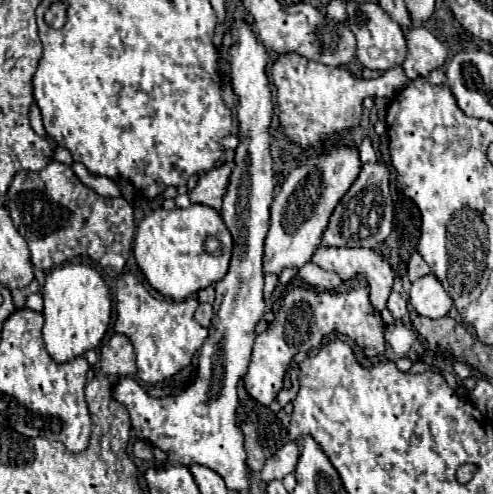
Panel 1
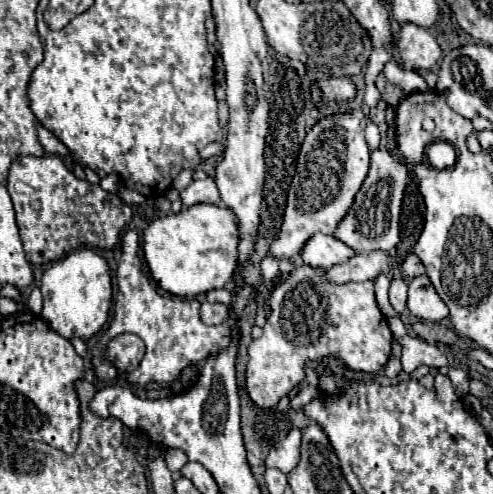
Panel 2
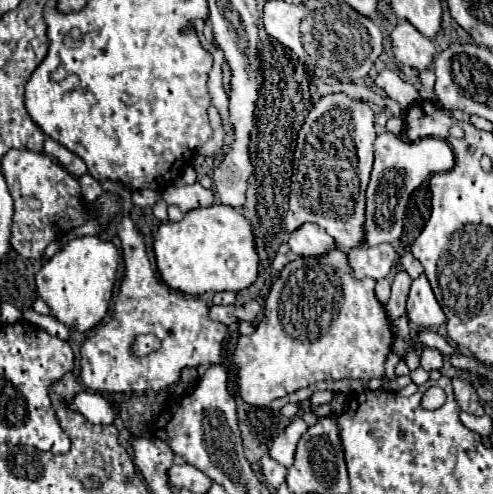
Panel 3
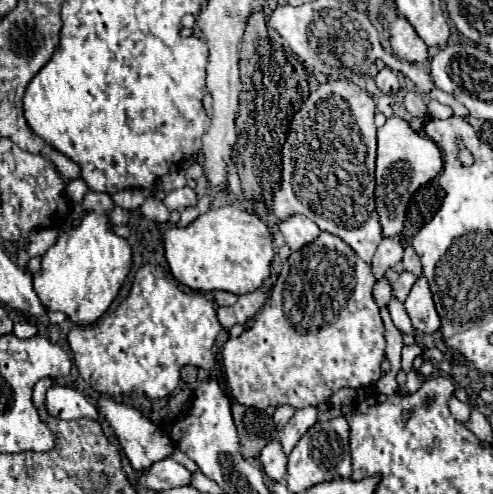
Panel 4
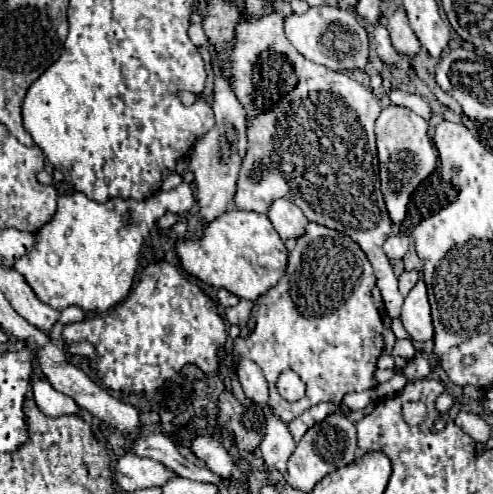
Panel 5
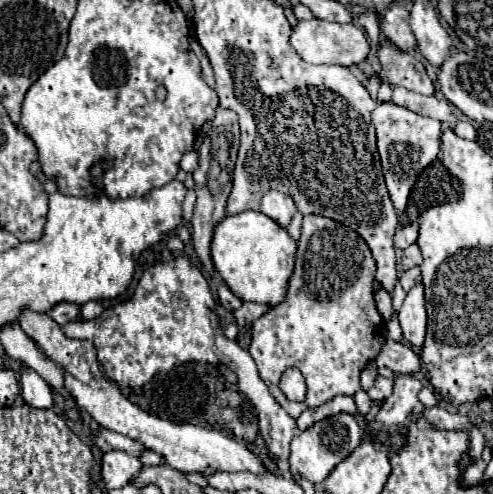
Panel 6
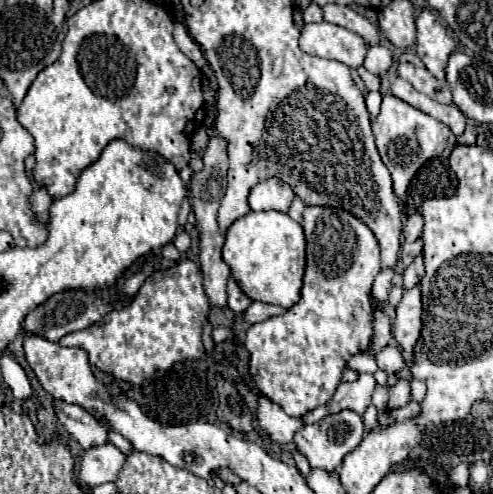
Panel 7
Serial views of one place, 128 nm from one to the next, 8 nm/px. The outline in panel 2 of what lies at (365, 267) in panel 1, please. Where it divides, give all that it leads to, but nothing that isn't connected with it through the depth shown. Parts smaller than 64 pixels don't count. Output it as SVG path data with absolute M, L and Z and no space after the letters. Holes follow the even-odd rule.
M314 234L300 258L304 260L304 264L312 266L312 268L332 268L334 264L344 264L348 262L356 252L352 248L348 248L346 244L340 244L340 240L336 240L334 236L326 236L326 234ZM380 274L380 276L374 280L376 302L378 302L378 306L380 306L380 310L382 310L382 314L384 314L386 318L396 316L394 308L392 308L390 302L388 302L388 286L390 286L390 280L386 278L386 274Z

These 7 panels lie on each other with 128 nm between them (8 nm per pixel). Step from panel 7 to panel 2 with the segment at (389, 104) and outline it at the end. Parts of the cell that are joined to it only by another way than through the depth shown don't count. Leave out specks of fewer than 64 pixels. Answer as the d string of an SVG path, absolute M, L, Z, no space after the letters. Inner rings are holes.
M434 142L426 150L426 158L434 168L450 168L456 162L456 152L448 142ZM374 150L370 154L370 172L364 180L364 184L360 186L360 192L356 194L356 200L348 212L348 216L344 216L344 220L340 220L334 236L344 242L346 246L358 250L358 252L372 252L372 250L390 250L398 244L400 240L400 208L402 208L402 196L404 196L404 188L410 182L410 170L406 164L400 164L396 160L394 154L390 154L388 150Z

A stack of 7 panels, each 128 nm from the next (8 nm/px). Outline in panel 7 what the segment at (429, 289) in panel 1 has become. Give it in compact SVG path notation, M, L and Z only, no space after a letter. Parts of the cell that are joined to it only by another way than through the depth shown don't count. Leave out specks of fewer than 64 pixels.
M414 286L404 290L404 296L396 308L396 322L394 322L394 338L402 346L404 352L412 354L422 328L422 302L420 302L420 288Z

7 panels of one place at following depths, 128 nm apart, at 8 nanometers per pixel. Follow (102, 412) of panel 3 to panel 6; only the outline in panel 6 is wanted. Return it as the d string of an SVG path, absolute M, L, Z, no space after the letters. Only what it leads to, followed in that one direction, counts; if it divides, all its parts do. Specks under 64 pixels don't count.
M26 368L22 372L20 378L20 386L22 386L22 398L34 406L34 408L52 408L54 398L52 398L52 388L46 380L42 380L42 376L38 376L32 368Z

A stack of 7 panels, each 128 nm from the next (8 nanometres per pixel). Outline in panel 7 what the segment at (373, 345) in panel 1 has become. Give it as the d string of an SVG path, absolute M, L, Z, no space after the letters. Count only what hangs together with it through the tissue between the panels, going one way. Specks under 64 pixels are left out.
M308 206L304 210L304 236L306 236L306 270L300 300L282 316L268 318L252 324L246 334L246 350L250 352L250 374L258 390L272 402L280 404L290 416L304 416L308 410L326 404L342 382L342 372L348 360L368 350L372 342L372 304L370 288L380 272L380 246L370 228L344 210Z

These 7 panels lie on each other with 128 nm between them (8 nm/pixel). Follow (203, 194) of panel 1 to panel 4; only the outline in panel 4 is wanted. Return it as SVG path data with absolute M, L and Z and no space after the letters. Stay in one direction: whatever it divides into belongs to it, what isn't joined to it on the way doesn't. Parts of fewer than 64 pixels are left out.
M188 186L178 188L178 190L172 190L172 192L164 198L166 208L170 208L170 210L178 210L178 212L184 212L186 208L196 206L196 202L198 202L196 192L194 192L192 188L188 188Z

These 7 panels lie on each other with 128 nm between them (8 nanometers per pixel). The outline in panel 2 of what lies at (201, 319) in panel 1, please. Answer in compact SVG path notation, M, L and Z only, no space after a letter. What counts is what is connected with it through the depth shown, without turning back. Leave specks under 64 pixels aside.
M202 302L200 318L204 324L222 324L228 318L228 308L226 308L226 304Z

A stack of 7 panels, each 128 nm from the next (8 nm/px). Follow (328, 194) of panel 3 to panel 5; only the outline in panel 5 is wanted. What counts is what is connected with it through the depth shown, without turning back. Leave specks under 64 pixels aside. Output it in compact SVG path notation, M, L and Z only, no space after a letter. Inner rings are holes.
M270 14L270 16L262 16L262 18L244 18L242 16L238 22L238 28L236 28L236 46L232 50L222 50L222 52L214 54L216 58L220 58L222 72L230 78L232 90L234 90L236 98L242 102L242 106L246 108L246 114L250 120L248 152L242 162L234 202L240 210L254 210L254 212L266 214L276 198L286 198L286 200L292 200L292 204L296 204L310 222L322 224L326 228L332 228L332 230L338 230L338 232L344 232L346 236L350 236L362 248L362 252L368 256L368 260L374 268L374 276L378 280L376 286L382 292L386 312L392 318L400 318L400 308L402 308L404 298L398 292L398 278L392 270L392 264L382 250L382 244L386 242L386 238L392 232L392 222L390 222L388 210L384 206L384 198L380 192L380 178L378 178L374 122L380 114L380 102L368 88L364 88L360 82L356 82L350 74L328 70L328 68L308 62L304 56L300 56L300 52L296 52L296 48L292 48L292 44L286 40L282 24L284 24L284 20L278 14ZM268 48L274 48L274 50L282 52L284 56L288 56L300 82L272 110L262 112L262 110L254 108L254 100L252 100L252 94L254 94L252 64L258 58L258 54Z

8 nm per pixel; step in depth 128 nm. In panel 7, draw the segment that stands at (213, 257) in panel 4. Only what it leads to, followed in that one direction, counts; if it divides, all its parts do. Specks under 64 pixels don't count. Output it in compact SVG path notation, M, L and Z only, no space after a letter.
M248 212L226 230L222 260L230 266L232 278L240 284L250 300L292 308L300 300L306 240L304 230L288 214L282 212Z

